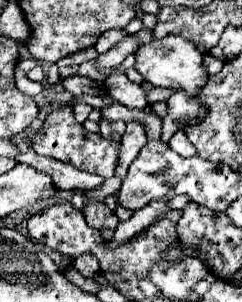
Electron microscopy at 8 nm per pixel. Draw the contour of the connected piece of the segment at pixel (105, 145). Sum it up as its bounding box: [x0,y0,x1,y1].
[27,105,119,177]

